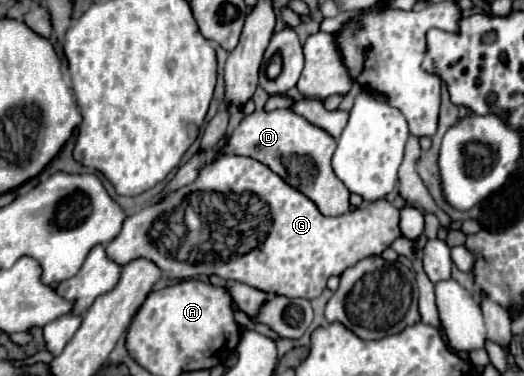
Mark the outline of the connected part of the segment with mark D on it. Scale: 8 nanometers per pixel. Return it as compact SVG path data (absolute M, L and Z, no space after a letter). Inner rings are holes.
M261 108L245 116L241 124L233 130L233 134L227 136L225 142L211 152L211 156L215 160L223 154L237 154L259 160L275 174L279 174L291 188L299 190L309 200L313 200L323 216L341 216L347 212L347 208L351 208L351 204L349 204L349 190L343 186L343 182L339 182L339 178L331 168L333 152L335 152L335 138L331 138L323 128L311 124L301 114L289 108L273 112Z

